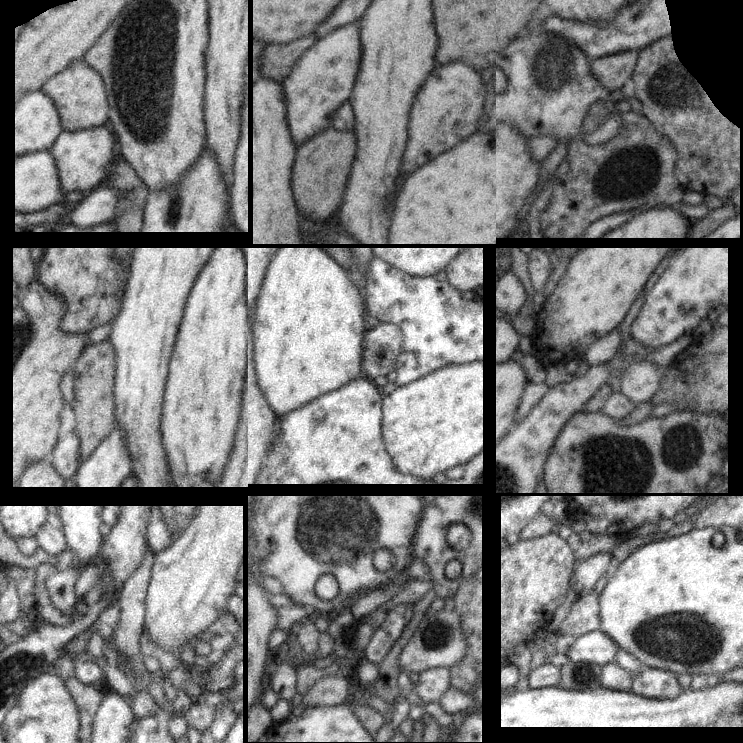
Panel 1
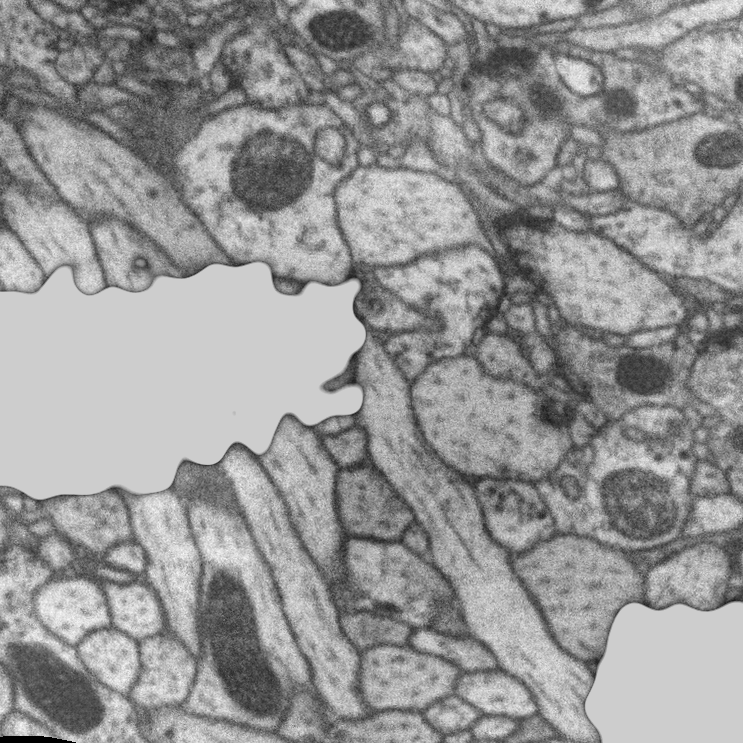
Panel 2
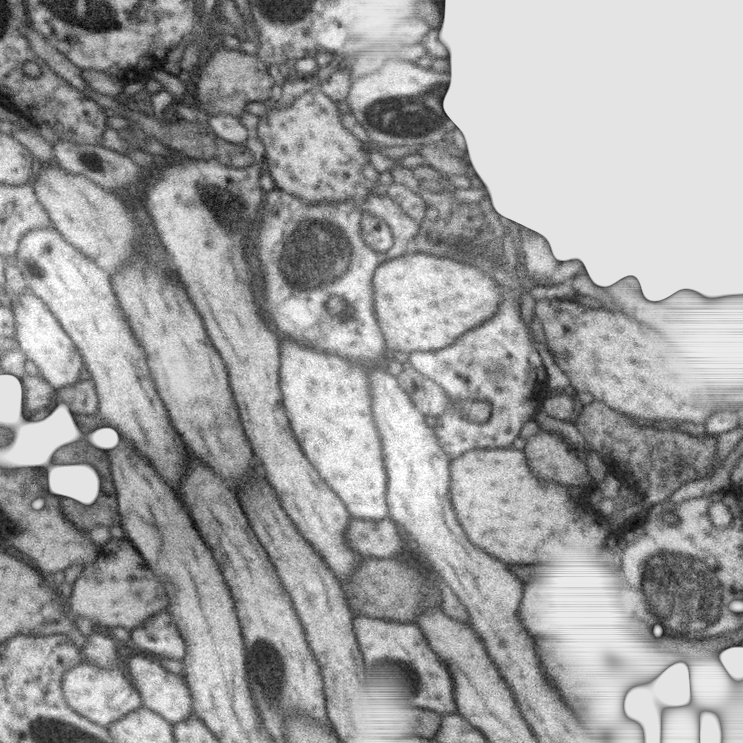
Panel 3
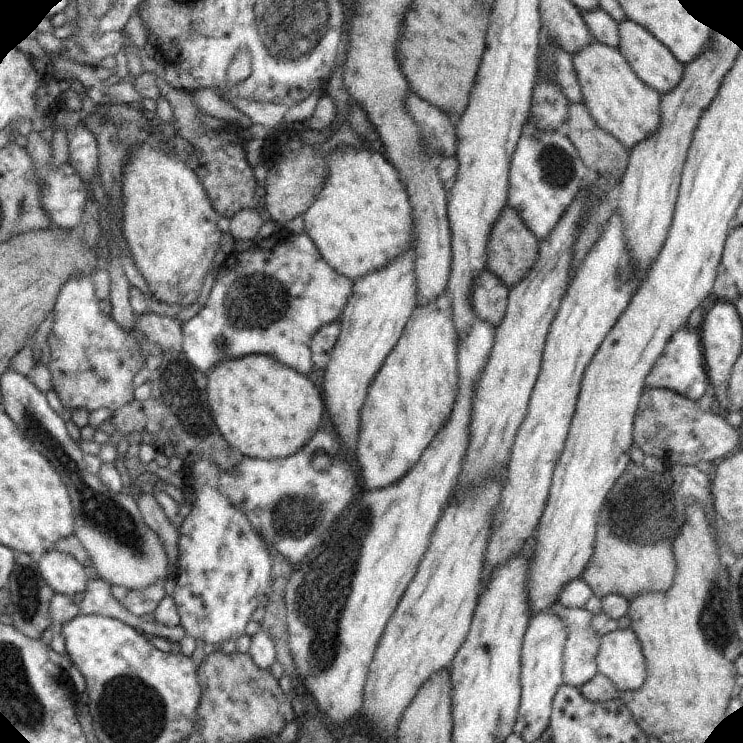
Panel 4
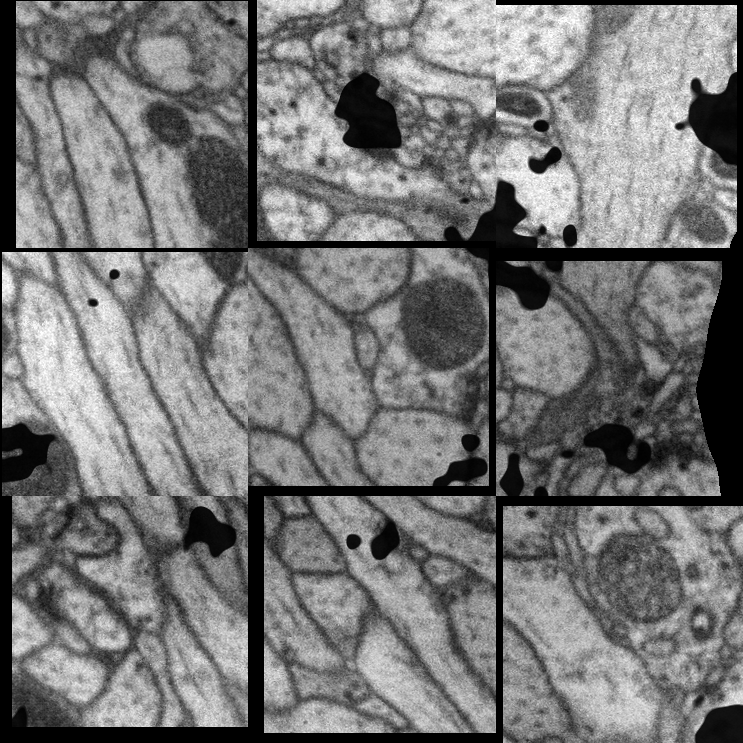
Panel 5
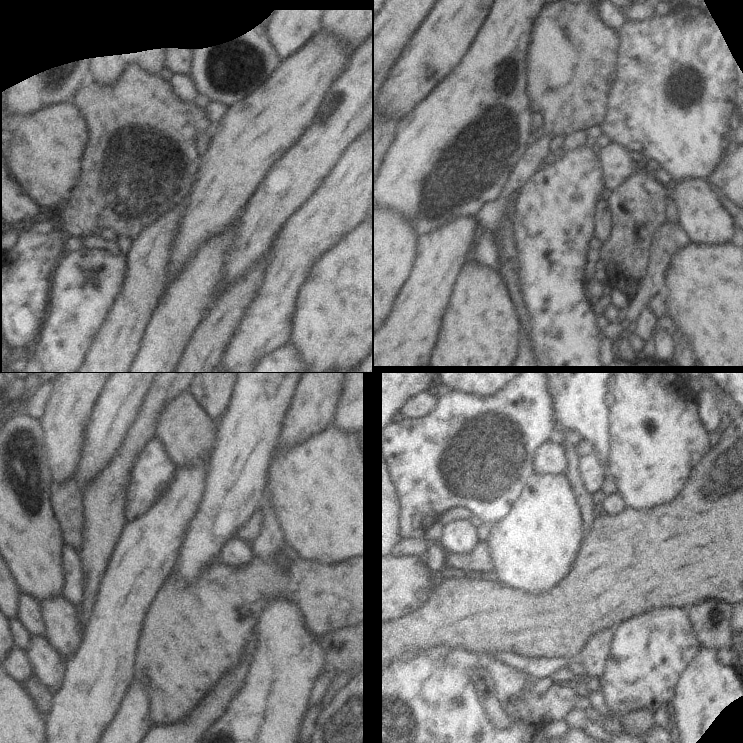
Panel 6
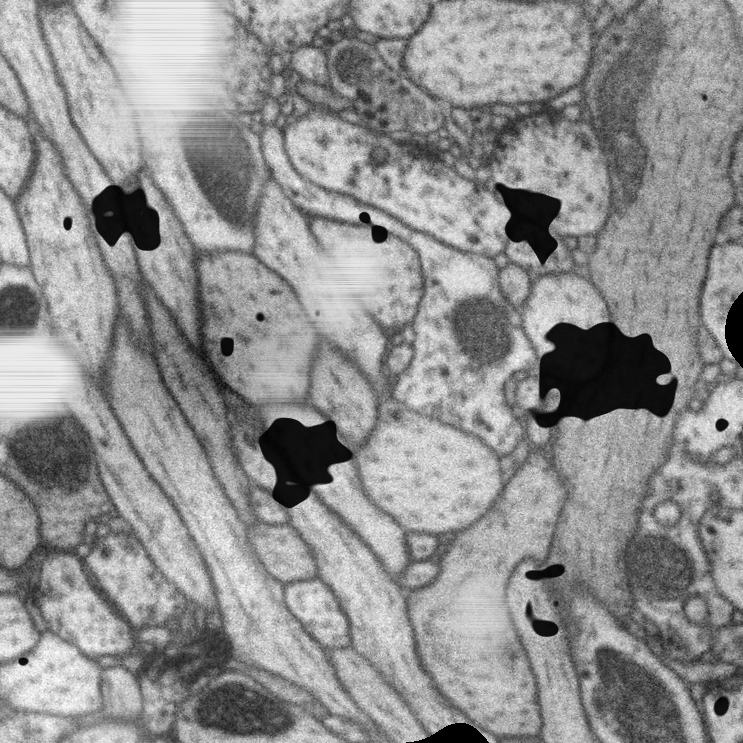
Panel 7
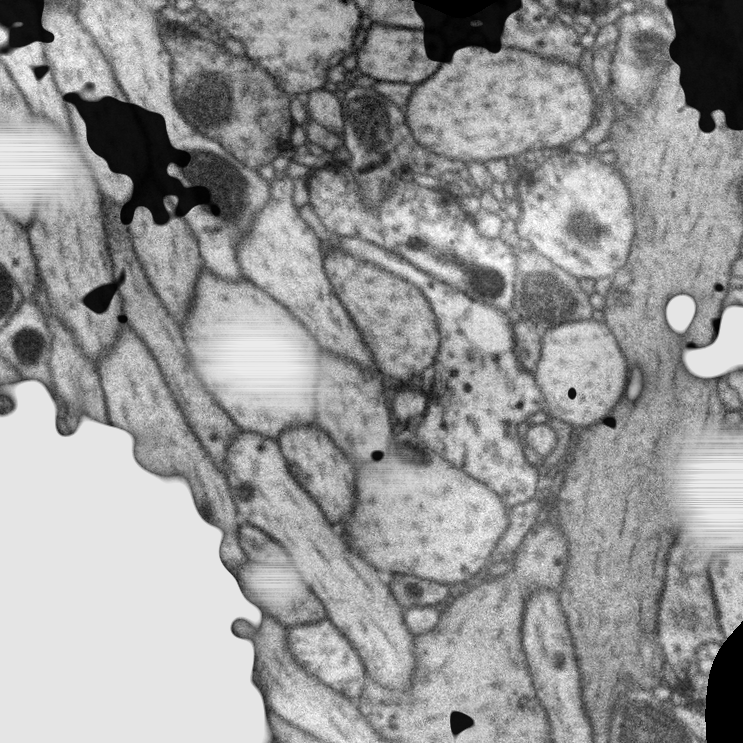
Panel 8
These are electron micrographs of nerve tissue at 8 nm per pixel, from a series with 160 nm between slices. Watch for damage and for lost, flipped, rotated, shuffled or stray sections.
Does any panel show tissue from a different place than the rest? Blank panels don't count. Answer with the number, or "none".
none

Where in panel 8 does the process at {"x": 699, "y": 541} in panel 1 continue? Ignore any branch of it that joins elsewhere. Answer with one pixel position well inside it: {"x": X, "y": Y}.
{"x": 485, "y": 102}

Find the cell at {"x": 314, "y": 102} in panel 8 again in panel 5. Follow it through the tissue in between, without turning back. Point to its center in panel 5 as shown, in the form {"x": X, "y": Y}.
{"x": 296, "y": 50}

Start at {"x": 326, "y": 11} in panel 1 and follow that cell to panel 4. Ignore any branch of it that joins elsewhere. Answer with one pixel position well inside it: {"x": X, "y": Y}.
{"x": 630, "y": 110}

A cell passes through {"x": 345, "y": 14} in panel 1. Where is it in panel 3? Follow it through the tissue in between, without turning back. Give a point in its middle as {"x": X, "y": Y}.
{"x": 457, "y": 736}

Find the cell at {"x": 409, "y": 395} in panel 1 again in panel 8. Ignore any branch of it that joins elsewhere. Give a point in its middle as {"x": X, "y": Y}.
{"x": 399, "y": 328}

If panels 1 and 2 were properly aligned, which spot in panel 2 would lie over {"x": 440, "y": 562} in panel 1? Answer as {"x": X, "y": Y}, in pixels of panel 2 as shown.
{"x": 353, "y": 98}

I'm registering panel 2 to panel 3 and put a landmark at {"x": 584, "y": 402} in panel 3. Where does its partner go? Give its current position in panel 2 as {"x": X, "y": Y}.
{"x": 538, "y": 314}

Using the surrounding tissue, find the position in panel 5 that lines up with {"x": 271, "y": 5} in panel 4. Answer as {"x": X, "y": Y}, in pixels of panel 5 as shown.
{"x": 659, "y": 572}

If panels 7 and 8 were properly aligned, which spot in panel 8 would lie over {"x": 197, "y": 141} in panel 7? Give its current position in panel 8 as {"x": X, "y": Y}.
{"x": 217, "y": 186}

